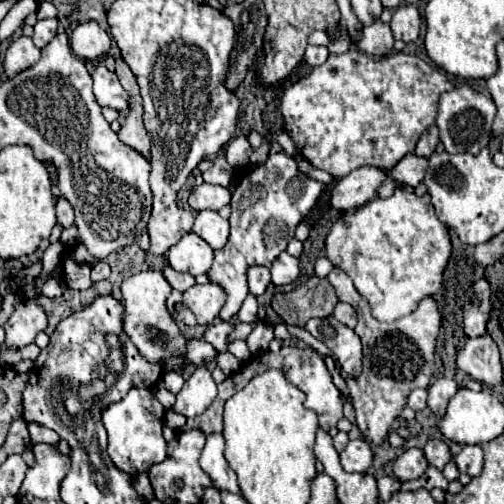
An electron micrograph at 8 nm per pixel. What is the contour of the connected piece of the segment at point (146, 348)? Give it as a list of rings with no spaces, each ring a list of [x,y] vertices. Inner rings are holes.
[[[141,271],[131,277],[127,277],[121,285],[123,293],[123,307],[125,307],[125,319],[123,319],[123,331],[131,337],[131,341],[137,345],[139,353],[147,357],[147,361],[163,363],[167,357],[181,355],[185,357],[185,337],[181,335],[177,323],[171,319],[165,299],[171,293],[171,285],[165,281],[161,271]]]

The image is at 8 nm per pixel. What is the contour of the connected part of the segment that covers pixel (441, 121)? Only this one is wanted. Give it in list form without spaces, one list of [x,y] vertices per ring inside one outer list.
[[[469,85],[455,87],[441,95],[439,99],[439,113],[437,113],[437,127],[441,131],[441,141],[449,153],[473,153],[477,155],[485,149],[491,141],[491,125],[495,119],[495,103],[491,97],[471,89]]]

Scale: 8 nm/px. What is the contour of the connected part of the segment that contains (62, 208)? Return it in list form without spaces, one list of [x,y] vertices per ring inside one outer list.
[[[63,195],[57,199],[57,221],[59,221],[63,227],[73,225],[73,207],[69,205],[69,201],[67,201]]]

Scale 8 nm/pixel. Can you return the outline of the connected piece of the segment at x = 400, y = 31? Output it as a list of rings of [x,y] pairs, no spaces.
[[[413,5],[397,7],[391,19],[391,31],[395,39],[403,39],[405,43],[417,41],[419,31],[421,31],[421,17],[419,17],[417,7]]]

